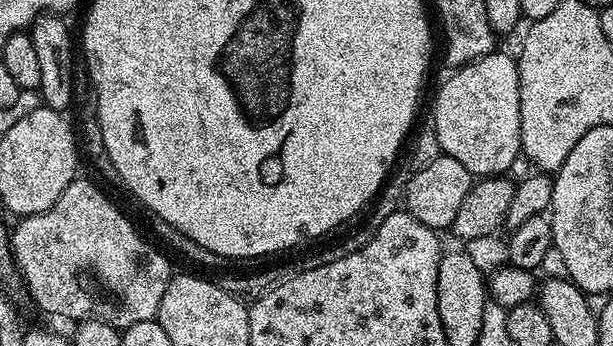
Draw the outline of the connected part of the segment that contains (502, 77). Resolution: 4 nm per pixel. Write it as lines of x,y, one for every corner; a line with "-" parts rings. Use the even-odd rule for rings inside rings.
494,50
489,56
483,56
473,62
473,64
466,64
463,68
455,69
451,74
452,77
445,82
440,88
440,93
436,96
436,105
432,108
432,120
430,120
430,127
436,131
436,137
440,143
440,150
443,155
454,158
458,162
462,162
462,166
466,166
466,170
471,172
473,177
499,177
501,174
507,173
507,168
515,162
516,156
521,155
522,149
520,147
520,87
518,86
518,66
513,57
508,57
506,53
501,50

